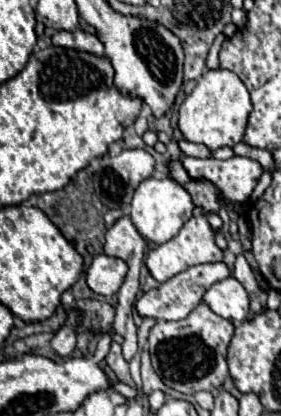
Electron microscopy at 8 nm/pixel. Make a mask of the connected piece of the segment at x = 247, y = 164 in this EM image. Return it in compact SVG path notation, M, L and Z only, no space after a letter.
M183 156L181 162L191 178L213 182L225 198L249 198L263 172L259 162L241 156L233 156L229 160Z

